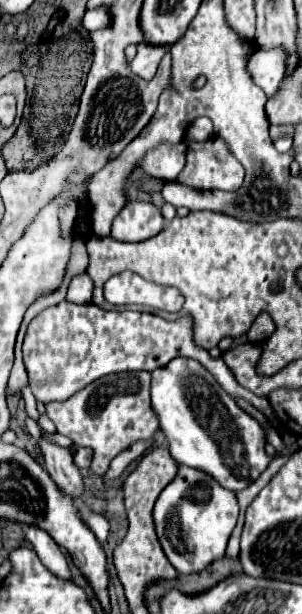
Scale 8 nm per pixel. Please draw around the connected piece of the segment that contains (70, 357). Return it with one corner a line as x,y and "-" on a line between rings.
61,301
55,307
45,309
43,313
39,313
31,323
29,329
25,333
25,341
23,341
23,361
29,373
29,385
31,391
35,395
37,401
41,403
51,403
51,401
65,401
71,395
75,395
77,391
81,391
83,387
87,387
89,383
93,383
99,377
111,375
111,373
121,373
121,371
153,371
157,367
163,367
167,361
175,359
175,357
191,357
197,359
203,367
207,367
207,371
217,379
217,383
233,397
243,397
249,403
253,403
269,421
275,421
277,415
273,411
273,407
269,405
267,399
257,397
255,393
247,391
245,387
241,387
231,369
225,365
225,361
221,357
213,359
205,349
199,349
197,345
193,345
193,323
189,317
177,319
177,321
167,321
163,317
157,317
153,313
139,313
139,311
105,311
93,303
87,305
77,305
77,303
69,303
69,301

